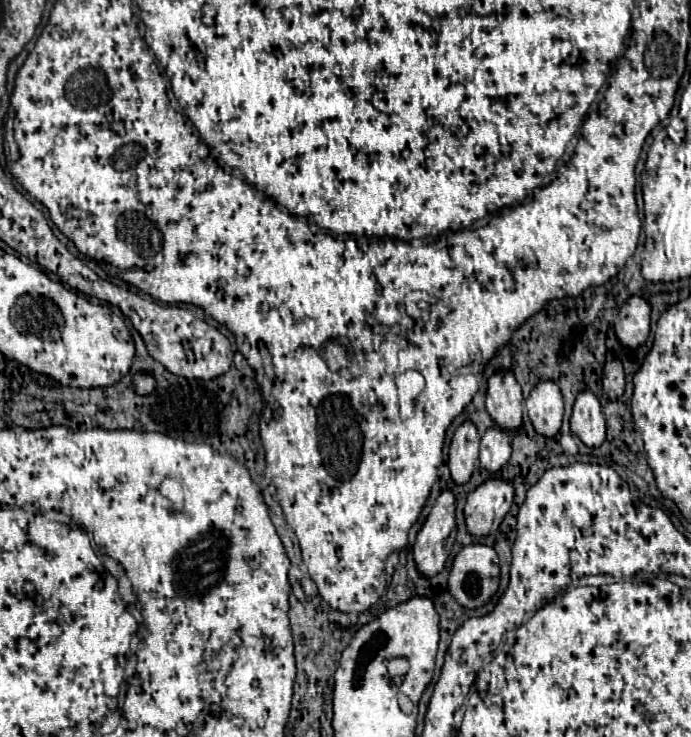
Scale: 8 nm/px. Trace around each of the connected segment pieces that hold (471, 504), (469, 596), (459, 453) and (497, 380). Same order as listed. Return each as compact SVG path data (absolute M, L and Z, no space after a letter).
M491 478L479 484L465 504L465 522L473 536L485 536L495 532L507 512L511 510L515 488L509 480Z
M469 544L453 560L449 592L465 608L479 608L499 588L499 556L491 546Z
M465 420L453 434L449 450L449 470L455 484L465 484L479 460L479 434L471 420Z
M499 370L487 380L487 412L503 430L519 430L523 416L523 394L511 370Z

